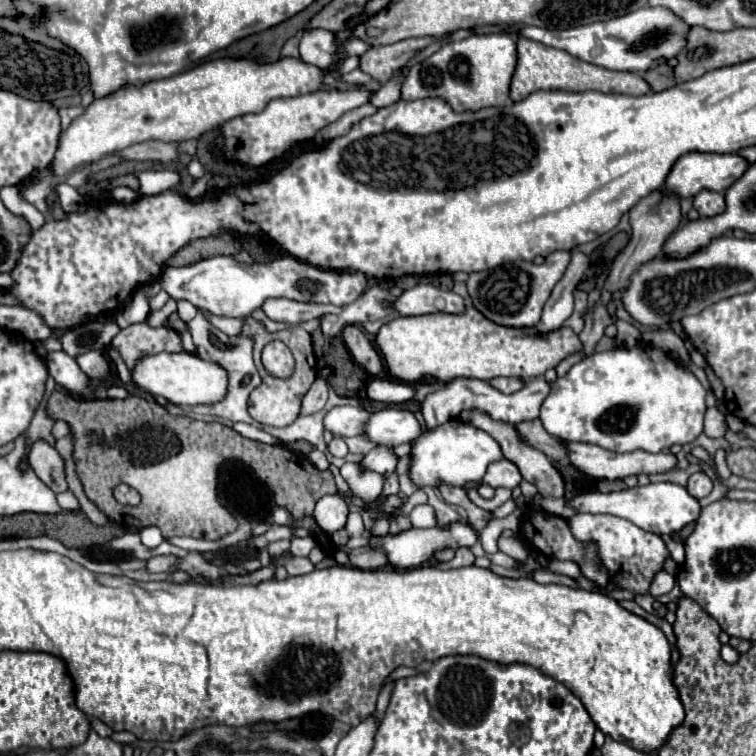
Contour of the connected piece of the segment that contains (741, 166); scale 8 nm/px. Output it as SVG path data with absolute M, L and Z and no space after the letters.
M689 152L685 156L681 156L677 160L677 164L673 164L669 176L665 178L663 184L663 192L665 194L673 194L675 198L693 198L699 190L707 188L707 190L715 190L715 192L723 192L727 190L747 168L747 160L737 156L737 154L703 154L703 152Z

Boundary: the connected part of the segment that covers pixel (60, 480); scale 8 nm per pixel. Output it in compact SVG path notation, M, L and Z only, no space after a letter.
M37 440L31 450L29 450L29 464L35 470L35 474L55 492L65 492L67 490L67 480L65 480L65 462L61 454L47 444L45 440Z

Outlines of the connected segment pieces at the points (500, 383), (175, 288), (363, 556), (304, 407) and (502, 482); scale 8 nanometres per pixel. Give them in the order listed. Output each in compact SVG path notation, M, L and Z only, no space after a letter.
M493 378L491 380L491 386L497 388L497 390L501 390L501 392L505 392L505 394L513 394L513 392L521 390L523 384L525 382L519 380L519 378Z
M283 254L269 262L237 262L231 256L211 256L197 264L165 268L159 280L161 288L175 300L187 300L199 310L209 310L217 316L245 318L263 306L267 298L289 298L299 302L319 302L345 306L355 302L367 286L363 272L349 270L321 270L307 262L301 262L289 254Z
M373 548L351 550L349 558L351 558L351 566L361 568L361 570L377 570L377 568L383 568L387 564L385 552L373 550Z
M323 366L319 370L319 376L317 380L313 382L311 390L305 394L303 398L303 404L301 404L301 414L313 414L313 412L319 412L325 402L327 402L327 378L331 374L331 368L329 366Z
M505 458L489 464L487 474L483 478L483 482L489 484L489 486L493 486L493 488L501 488L503 486L503 488L509 488L509 490L513 490L515 486L519 486L521 480L523 478L519 474L519 468L513 462L505 460Z

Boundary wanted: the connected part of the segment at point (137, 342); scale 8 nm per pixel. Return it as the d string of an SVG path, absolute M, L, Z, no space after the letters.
M147 322L133 324L121 330L111 346L115 346L129 368L135 366L137 358L143 354L159 354L159 352L183 352L181 336L171 328L151 328Z

